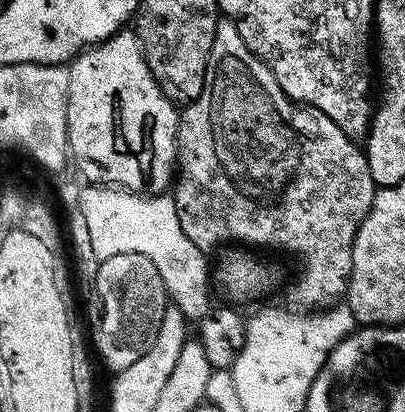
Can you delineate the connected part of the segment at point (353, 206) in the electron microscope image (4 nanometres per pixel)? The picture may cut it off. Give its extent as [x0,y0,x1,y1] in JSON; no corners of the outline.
[171,21,379,312]

